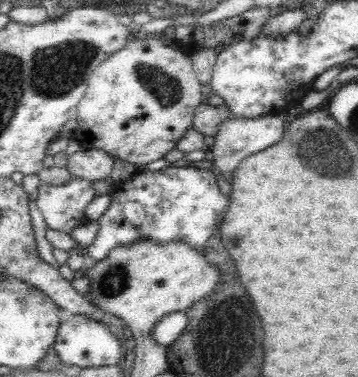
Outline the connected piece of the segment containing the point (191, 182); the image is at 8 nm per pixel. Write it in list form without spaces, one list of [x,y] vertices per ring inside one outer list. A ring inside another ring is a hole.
[[[190,166],[137,171],[127,181],[118,182],[111,194],[108,209],[98,217],[98,231],[86,249],[87,259],[90,262],[100,261],[116,247],[130,247],[143,240],[157,245],[183,241],[198,253],[204,254],[206,243],[214,235],[219,219],[228,209],[229,199],[218,190],[217,183],[210,169]],[[128,201],[140,203],[140,209],[124,211]]]

